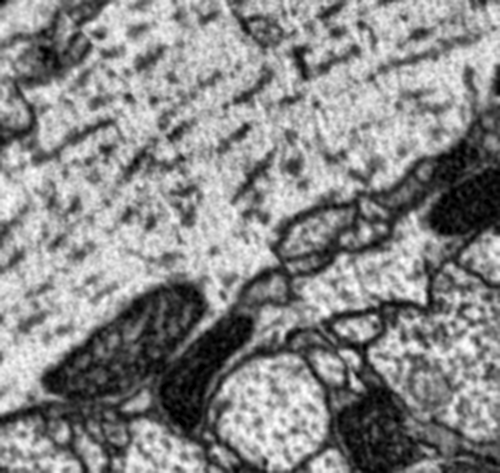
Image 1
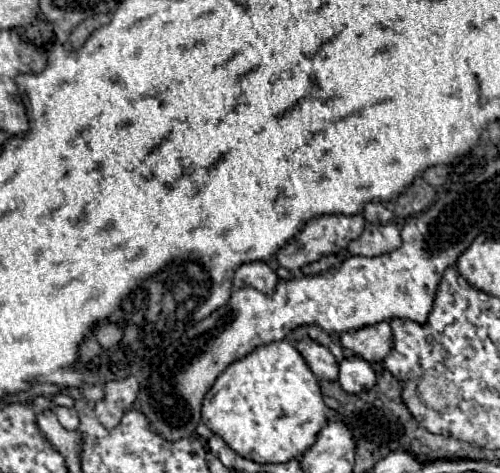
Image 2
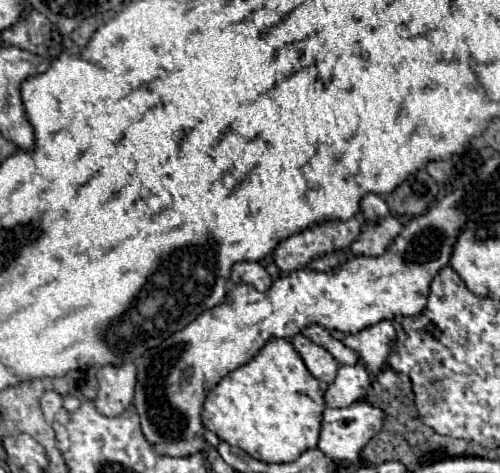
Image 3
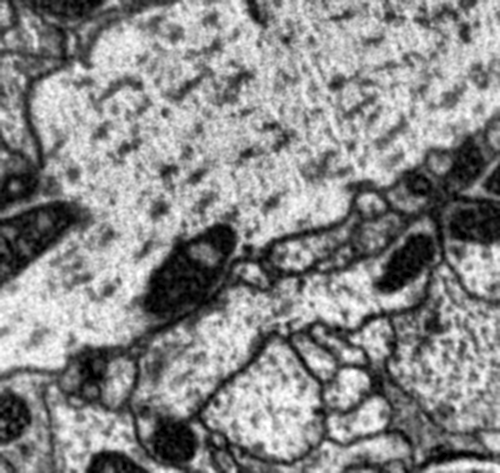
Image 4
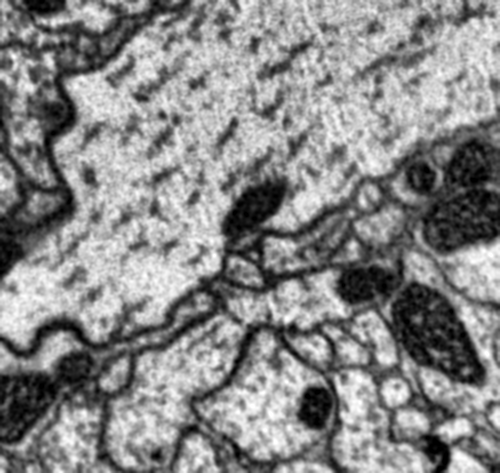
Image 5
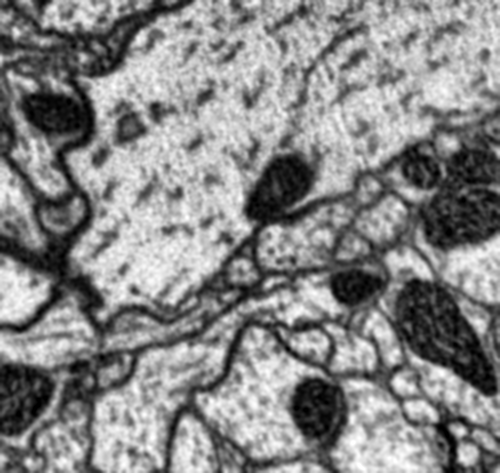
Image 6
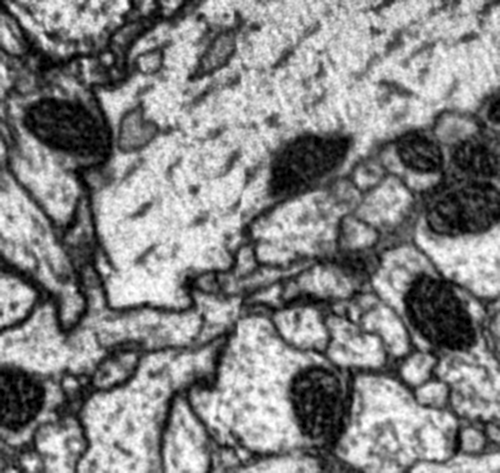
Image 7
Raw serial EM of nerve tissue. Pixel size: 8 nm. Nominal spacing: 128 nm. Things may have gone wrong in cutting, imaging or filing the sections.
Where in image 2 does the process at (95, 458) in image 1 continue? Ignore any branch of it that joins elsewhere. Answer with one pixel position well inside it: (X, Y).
(67, 443)

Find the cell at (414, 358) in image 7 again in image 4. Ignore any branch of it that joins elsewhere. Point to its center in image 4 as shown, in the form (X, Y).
(374, 417)

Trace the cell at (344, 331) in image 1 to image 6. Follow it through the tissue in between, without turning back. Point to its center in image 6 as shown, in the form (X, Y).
(370, 323)

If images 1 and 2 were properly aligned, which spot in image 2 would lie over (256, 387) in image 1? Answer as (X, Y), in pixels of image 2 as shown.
(249, 379)

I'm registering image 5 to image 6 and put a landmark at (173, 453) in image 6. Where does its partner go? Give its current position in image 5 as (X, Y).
(173, 453)

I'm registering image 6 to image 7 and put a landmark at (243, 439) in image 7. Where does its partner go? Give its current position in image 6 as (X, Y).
(243, 447)

